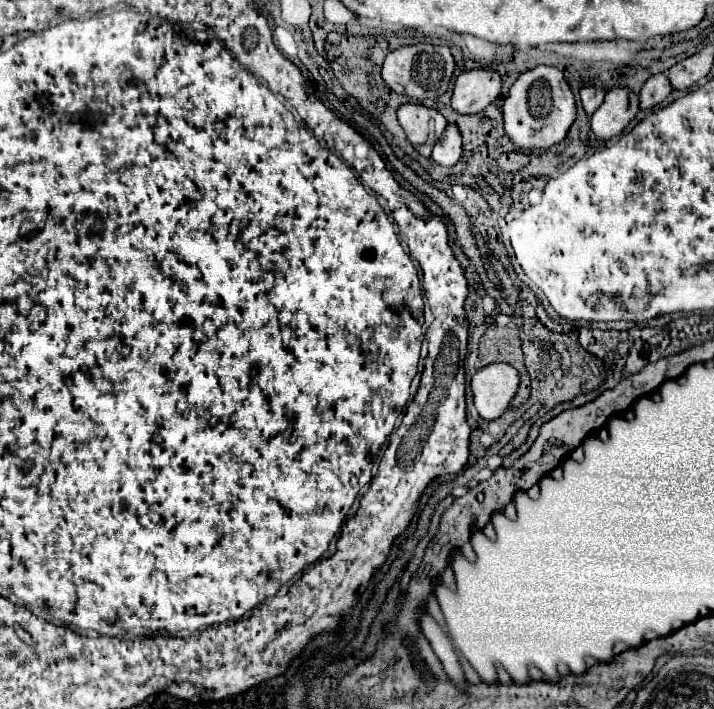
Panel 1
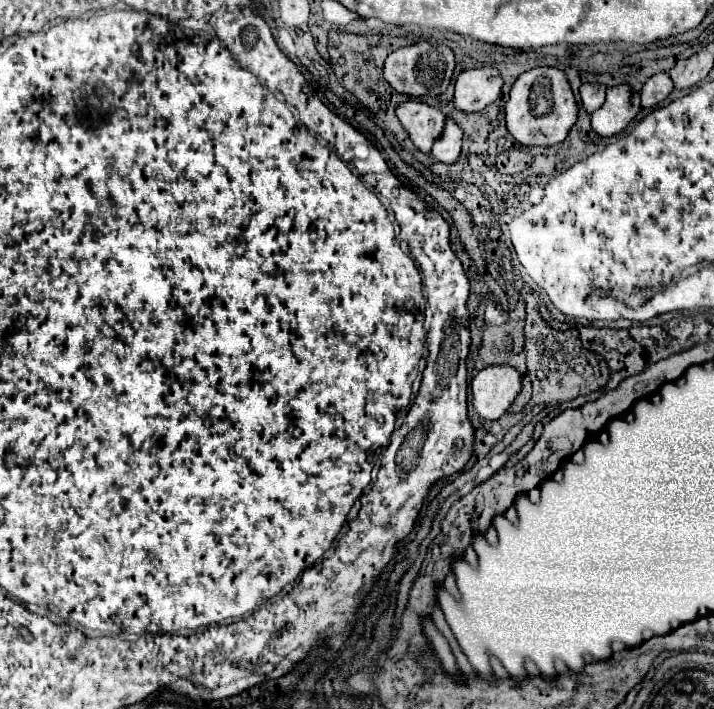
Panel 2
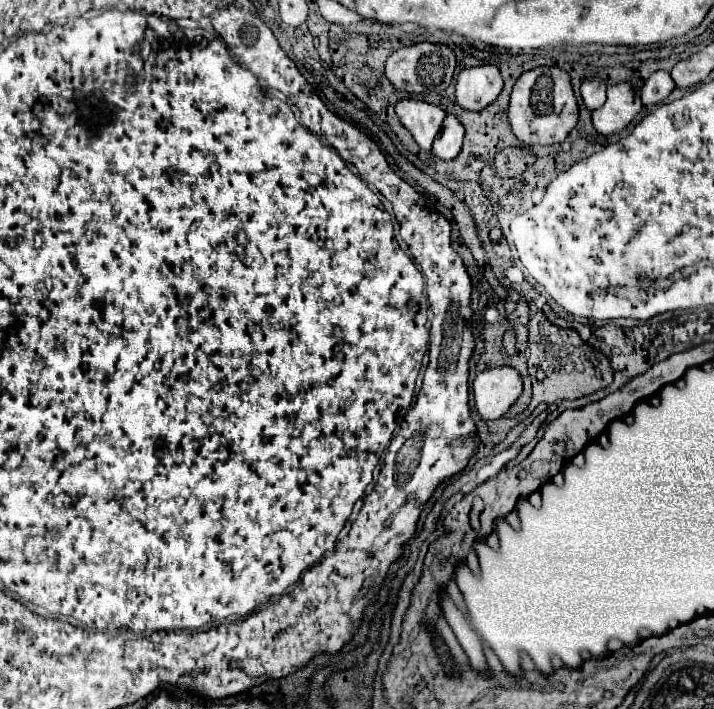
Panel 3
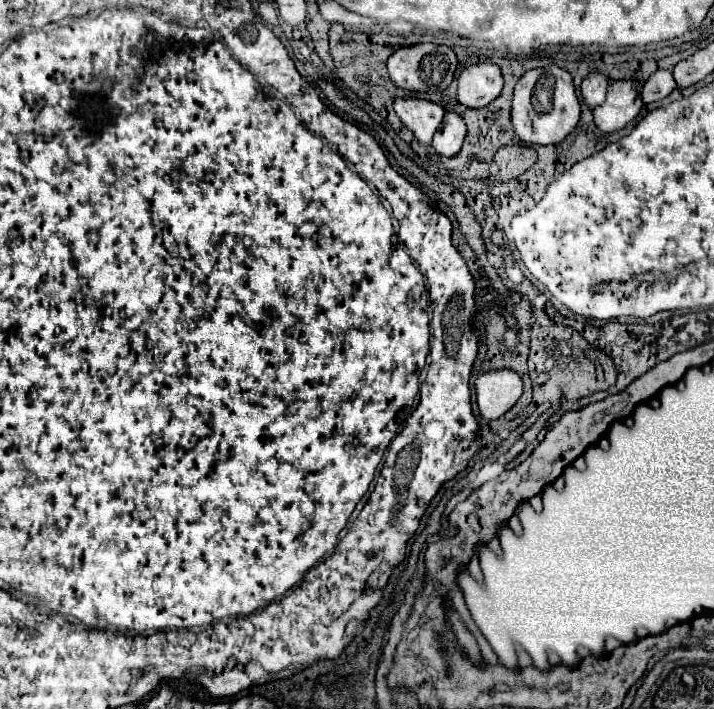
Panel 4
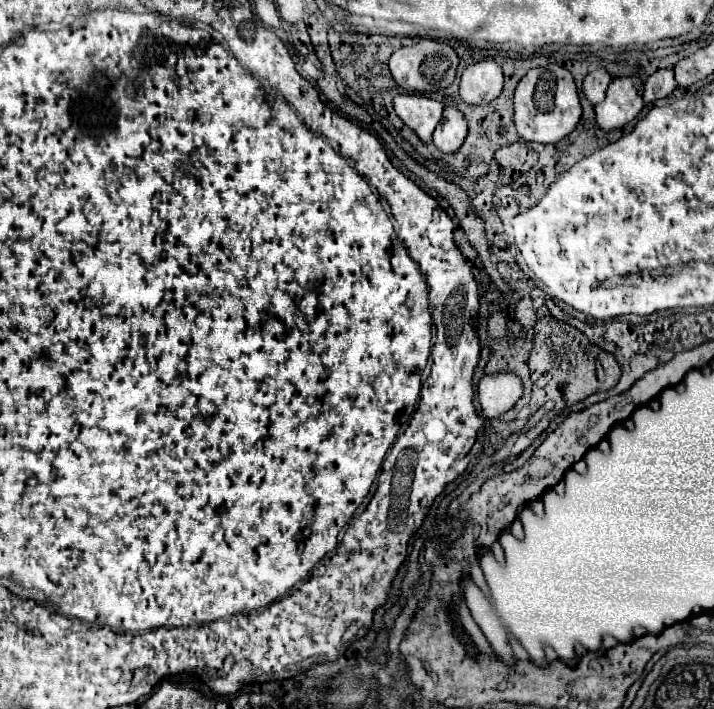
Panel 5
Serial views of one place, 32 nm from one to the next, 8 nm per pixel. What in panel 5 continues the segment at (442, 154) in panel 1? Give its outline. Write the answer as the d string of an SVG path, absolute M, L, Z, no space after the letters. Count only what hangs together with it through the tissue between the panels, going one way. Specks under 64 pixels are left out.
M446 106L442 122L434 132L434 146L444 154L454 154L456 150L460 150L466 134L468 128L464 116L454 106Z

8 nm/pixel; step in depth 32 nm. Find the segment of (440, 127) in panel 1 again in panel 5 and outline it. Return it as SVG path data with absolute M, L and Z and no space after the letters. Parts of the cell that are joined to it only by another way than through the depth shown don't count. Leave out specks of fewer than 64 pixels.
M402 94L394 98L394 110L402 118L402 122L416 132L422 142L432 142L432 134L442 120L444 106L436 100L424 96Z

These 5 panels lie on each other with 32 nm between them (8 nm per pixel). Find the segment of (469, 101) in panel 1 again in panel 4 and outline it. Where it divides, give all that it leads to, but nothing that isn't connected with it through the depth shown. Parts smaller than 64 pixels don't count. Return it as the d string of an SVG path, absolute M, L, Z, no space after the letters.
M476 64L458 76L458 102L468 108L484 108L502 92L502 74L496 64Z

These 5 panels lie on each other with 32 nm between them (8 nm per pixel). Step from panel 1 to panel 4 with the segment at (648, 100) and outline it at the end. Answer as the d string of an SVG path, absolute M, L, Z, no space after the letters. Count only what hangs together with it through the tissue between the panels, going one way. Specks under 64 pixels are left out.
M658 70L646 80L646 84L642 88L642 102L654 104L658 100L664 100L674 88L676 88L676 82L672 78L672 72L670 70Z

